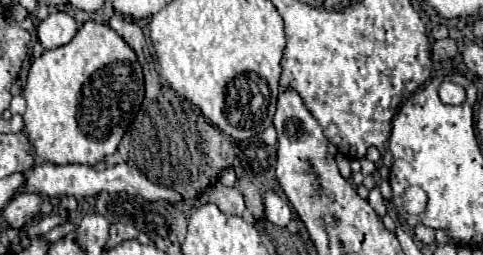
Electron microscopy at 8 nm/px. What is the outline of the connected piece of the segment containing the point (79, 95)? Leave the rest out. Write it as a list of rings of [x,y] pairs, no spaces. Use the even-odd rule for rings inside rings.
[[[88,20],[66,46],[60,46],[56,50],[44,50],[44,54],[32,62],[22,96],[26,98],[24,132],[28,134],[36,154],[42,160],[52,164],[94,166],[104,156],[116,152],[126,132],[112,128],[128,128],[132,118],[140,110],[144,98],[144,74],[134,50],[126,44],[122,36],[118,36],[108,24]]]

